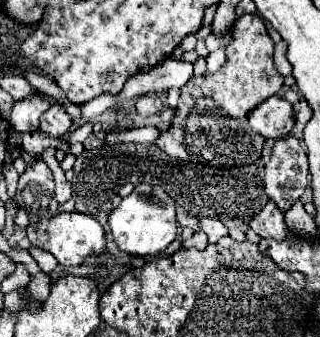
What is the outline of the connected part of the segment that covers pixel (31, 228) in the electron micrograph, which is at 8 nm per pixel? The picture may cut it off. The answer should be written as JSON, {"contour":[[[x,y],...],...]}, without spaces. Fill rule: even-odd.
{"contour":[[[62,213],[52,217],[50,221],[38,221],[38,223],[30,223],[28,225],[28,239],[34,247],[40,247],[48,253],[52,253],[56,257],[56,261],[64,267],[72,267],[72,265],[80,265],[84,263],[86,257],[92,255],[100,255],[104,251],[104,229],[100,227],[100,223],[96,219],[92,219],[90,215],[84,213]]]}

